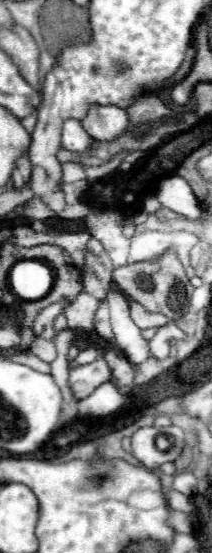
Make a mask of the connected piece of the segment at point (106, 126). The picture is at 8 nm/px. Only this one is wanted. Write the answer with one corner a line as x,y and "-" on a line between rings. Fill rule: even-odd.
91,105
85,121
81,121
83,129
99,141
113,141
127,129
127,113
115,105

